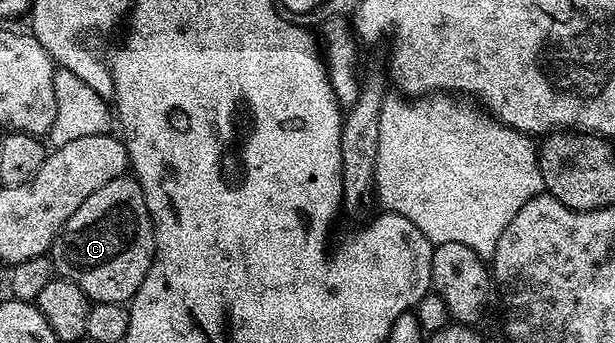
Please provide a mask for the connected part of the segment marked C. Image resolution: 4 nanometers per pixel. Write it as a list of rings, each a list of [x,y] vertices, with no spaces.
[[[129,175],[116,177],[115,179],[111,179],[111,183],[103,183],[103,187],[99,187],[99,191],[95,191],[95,195],[87,195],[87,199],[83,199],[79,211],[75,211],[75,215],[71,215],[71,219],[67,219],[67,223],[61,228],[61,232],[58,233],[55,240],[53,240],[51,260],[56,276],[66,277],[71,283],[78,285],[89,296],[90,302],[128,303],[132,301],[153,262],[153,221],[149,217],[149,212],[143,199],[143,191],[137,180]]]

